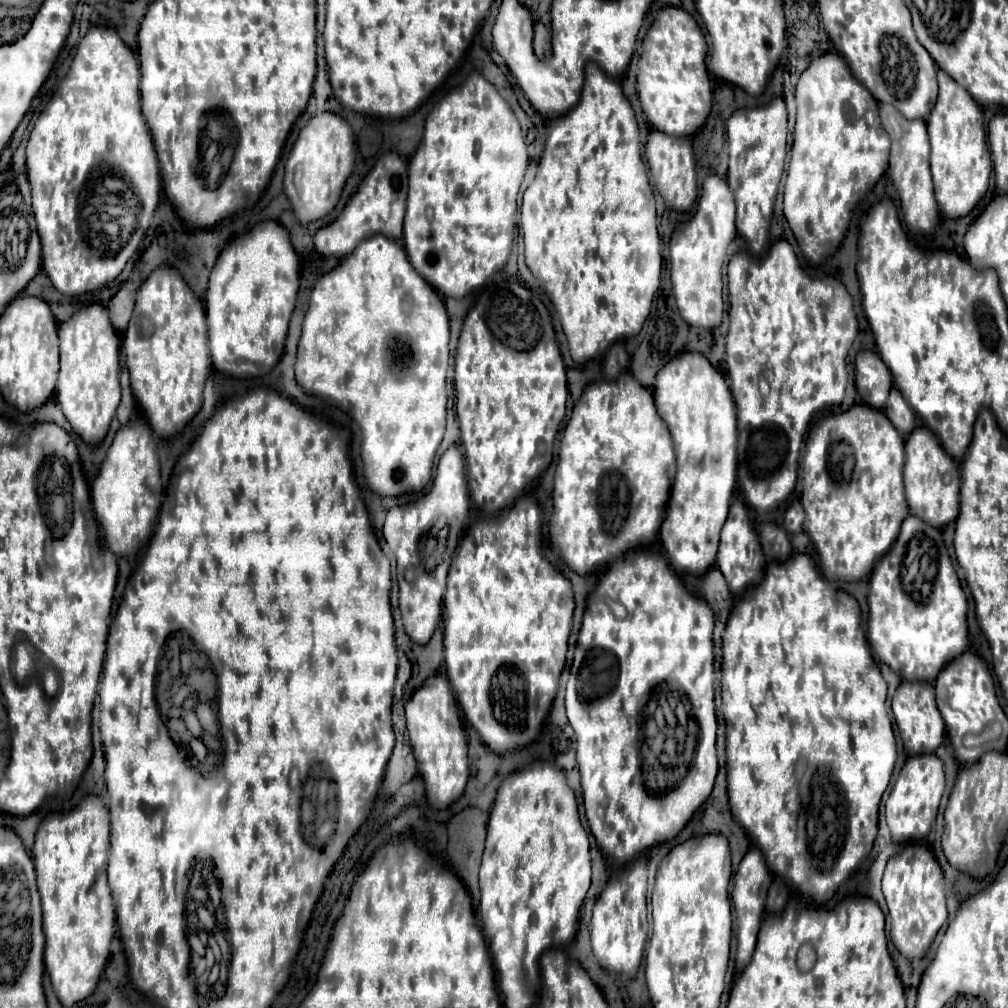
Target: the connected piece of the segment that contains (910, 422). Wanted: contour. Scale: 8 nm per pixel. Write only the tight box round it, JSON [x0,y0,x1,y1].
[885,386,917,436]

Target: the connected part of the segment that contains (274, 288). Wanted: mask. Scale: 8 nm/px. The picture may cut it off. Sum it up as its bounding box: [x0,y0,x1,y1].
[205,220,299,376]

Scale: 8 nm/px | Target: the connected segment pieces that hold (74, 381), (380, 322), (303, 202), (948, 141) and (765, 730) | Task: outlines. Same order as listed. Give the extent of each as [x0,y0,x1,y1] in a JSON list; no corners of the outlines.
[[55,304,121,444],[295,234,449,496],[283,112,353,222],[927,68,993,218],[721,554,897,902]]

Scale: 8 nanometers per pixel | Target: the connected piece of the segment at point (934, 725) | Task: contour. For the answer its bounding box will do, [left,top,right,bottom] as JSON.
[891,680,945,754]

